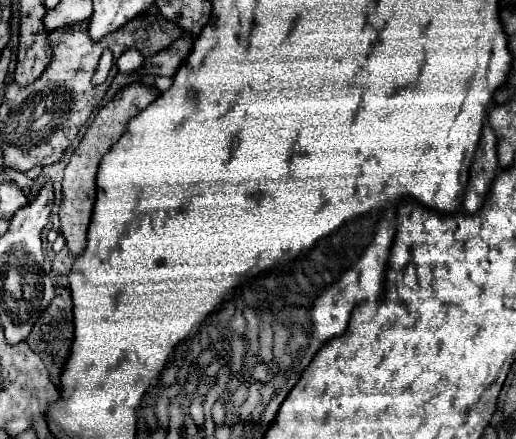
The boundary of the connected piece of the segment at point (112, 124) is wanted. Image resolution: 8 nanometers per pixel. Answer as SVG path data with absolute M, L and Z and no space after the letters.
M140 81L126 85L122 91L116 93L116 97L112 101L108 101L98 111L94 123L86 129L84 137L80 139L80 145L72 153L70 163L66 165L66 171L64 171L64 181L62 181L64 199L60 203L62 235L66 237L66 247L68 247L68 251L72 255L78 255L80 251L86 249L86 231L88 231L90 217L92 217L92 207L94 207L94 201L96 201L96 173L98 173L98 165L100 165L104 153L124 135L126 123L140 111L140 103L142 103L142 109L144 109L156 97L158 97L156 87L144 85Z

